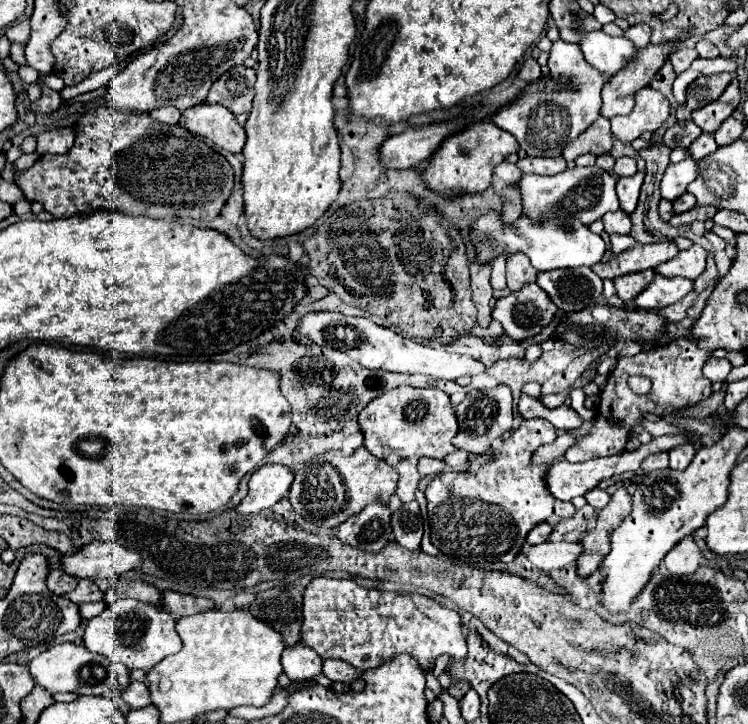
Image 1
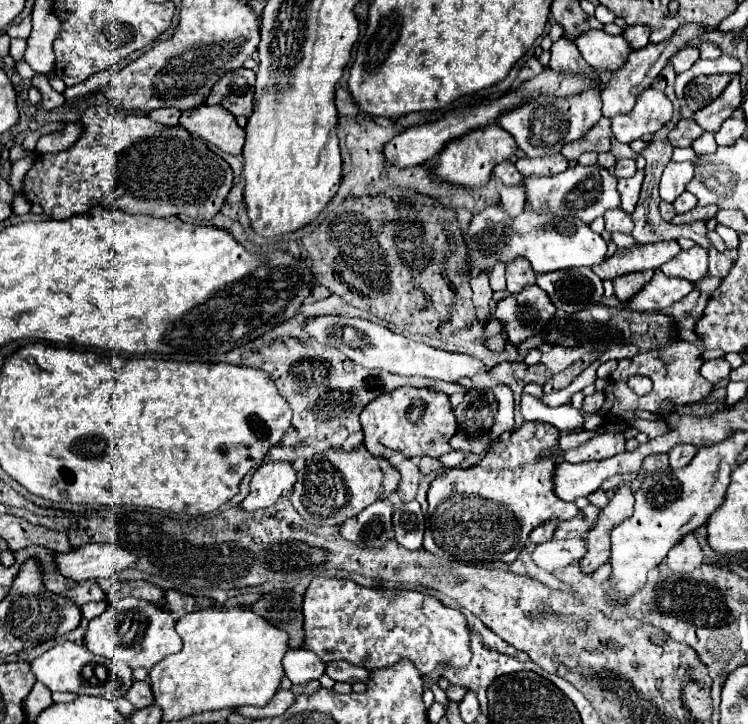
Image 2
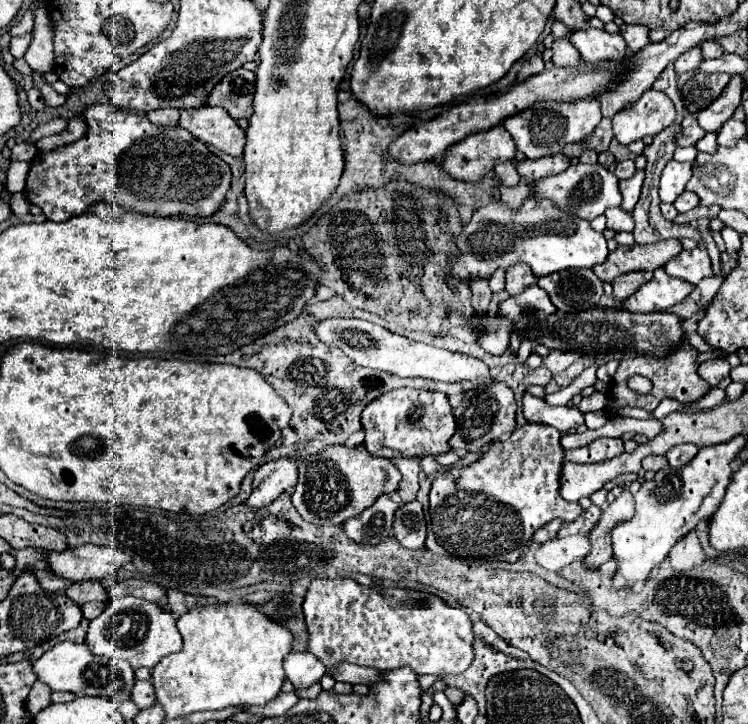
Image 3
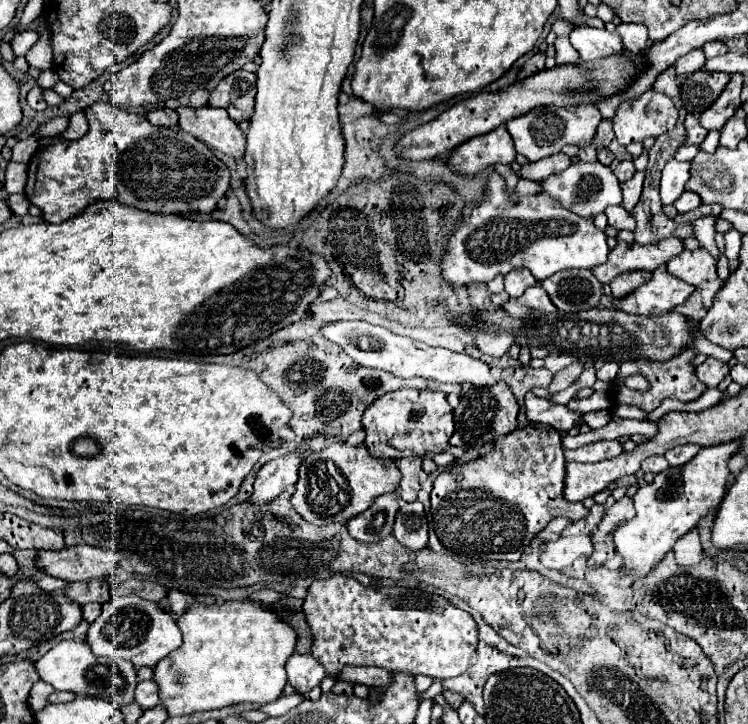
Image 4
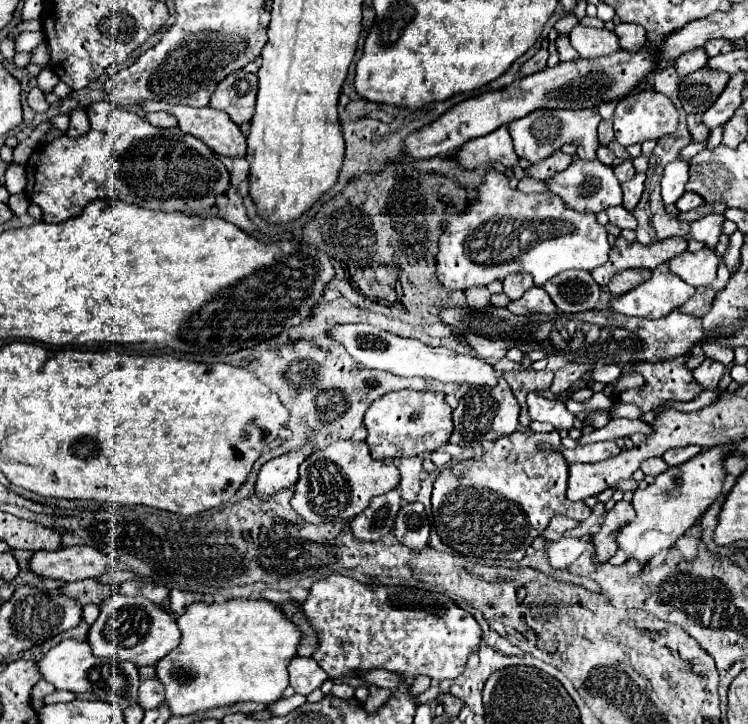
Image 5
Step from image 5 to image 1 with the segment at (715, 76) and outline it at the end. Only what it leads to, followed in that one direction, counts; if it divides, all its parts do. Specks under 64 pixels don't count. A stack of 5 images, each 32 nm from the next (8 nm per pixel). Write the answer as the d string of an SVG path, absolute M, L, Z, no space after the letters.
M714 74L714 76L700 76L686 88L686 106L690 110L704 108L706 104L714 102L724 88L730 84L732 74Z

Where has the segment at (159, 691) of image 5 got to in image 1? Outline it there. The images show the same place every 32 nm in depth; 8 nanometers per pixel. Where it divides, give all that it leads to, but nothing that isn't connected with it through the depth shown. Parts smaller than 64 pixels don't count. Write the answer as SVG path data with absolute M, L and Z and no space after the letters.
M132 680L128 690L124 692L122 700L126 700L132 708L144 708L144 706L150 706L152 704L152 698L150 698L150 692L148 692L148 684L146 682L136 682Z

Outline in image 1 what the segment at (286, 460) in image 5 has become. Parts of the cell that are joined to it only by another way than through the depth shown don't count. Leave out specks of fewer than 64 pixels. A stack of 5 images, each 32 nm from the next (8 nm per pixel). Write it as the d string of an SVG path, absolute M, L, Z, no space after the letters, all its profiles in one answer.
M264 464L250 478L248 496L236 506L240 514L254 514L272 508L282 496L290 492L294 472L284 464Z

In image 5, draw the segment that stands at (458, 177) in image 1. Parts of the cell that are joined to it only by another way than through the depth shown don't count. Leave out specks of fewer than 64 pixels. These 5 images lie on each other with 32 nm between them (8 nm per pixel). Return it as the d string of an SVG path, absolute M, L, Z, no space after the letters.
M500 126L496 132L490 132L486 136L466 142L456 152L456 158L464 168L470 168L470 170L476 166L494 164L494 162L502 162L506 168L514 168L518 164L518 156L512 148L508 126Z

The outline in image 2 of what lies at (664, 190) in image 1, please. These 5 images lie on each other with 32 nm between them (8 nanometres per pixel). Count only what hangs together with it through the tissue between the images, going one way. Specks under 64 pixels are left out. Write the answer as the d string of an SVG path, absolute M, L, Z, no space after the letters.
M668 162L660 180L660 198L674 202L694 176L694 162Z

